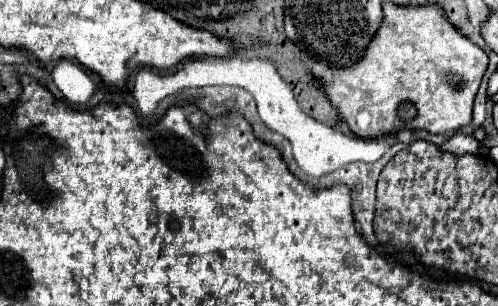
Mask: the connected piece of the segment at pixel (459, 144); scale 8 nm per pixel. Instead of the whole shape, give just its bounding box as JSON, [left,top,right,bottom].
[439,134,481,156]

